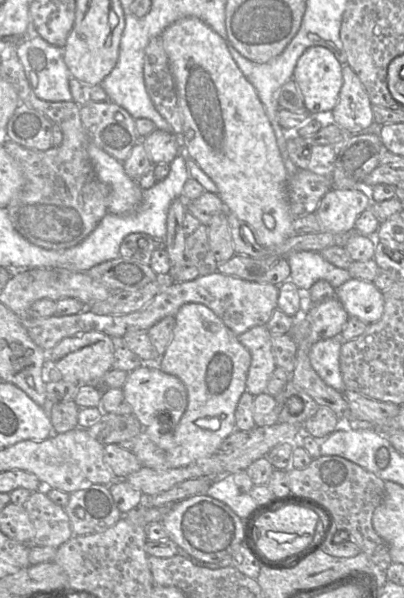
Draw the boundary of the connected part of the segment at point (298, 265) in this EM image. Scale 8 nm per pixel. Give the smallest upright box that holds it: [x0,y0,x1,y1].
[288,251,351,290]

